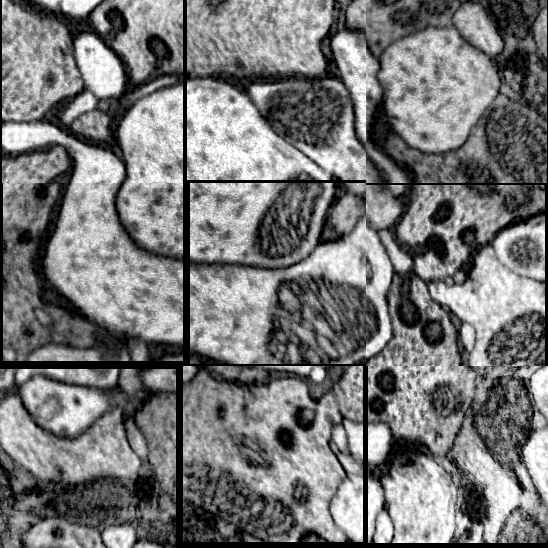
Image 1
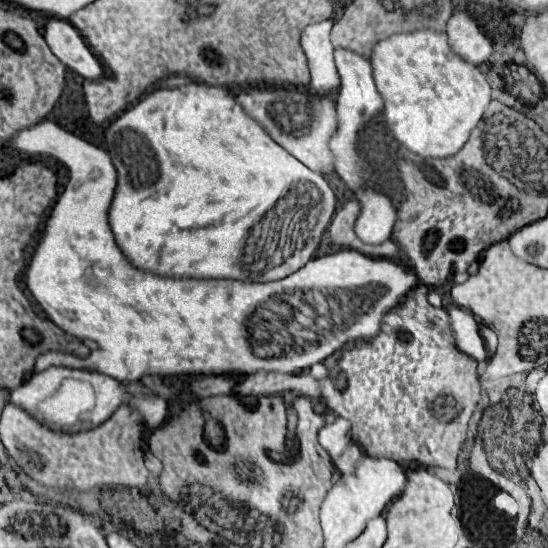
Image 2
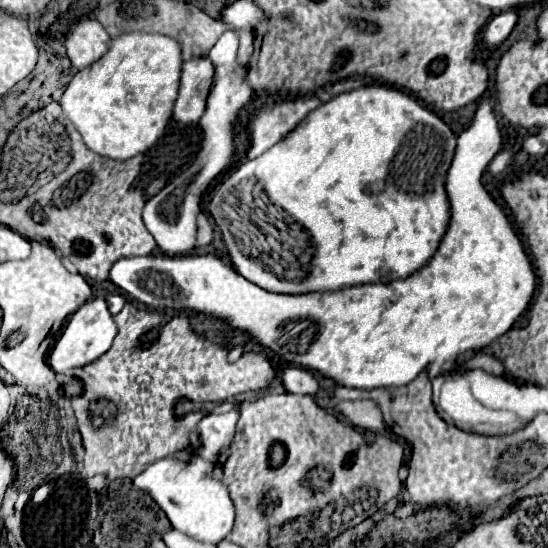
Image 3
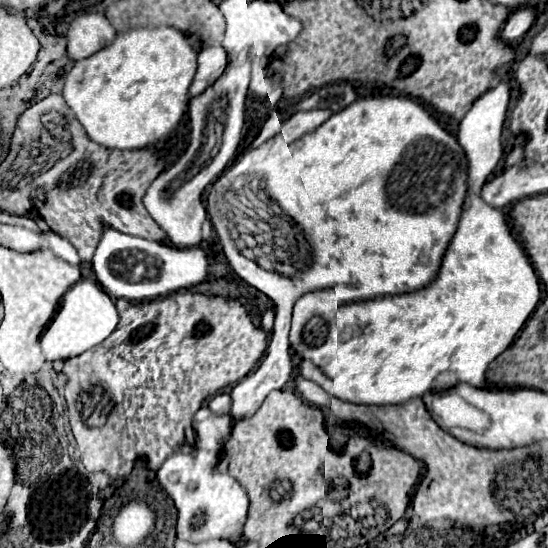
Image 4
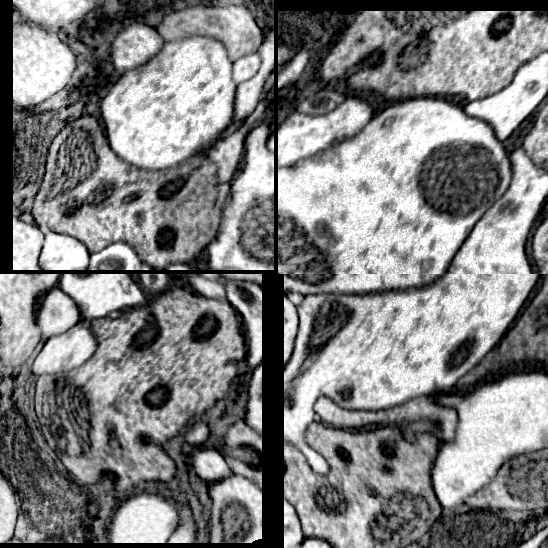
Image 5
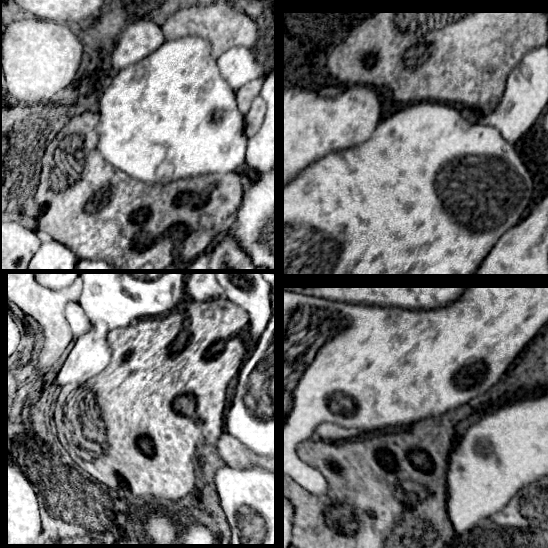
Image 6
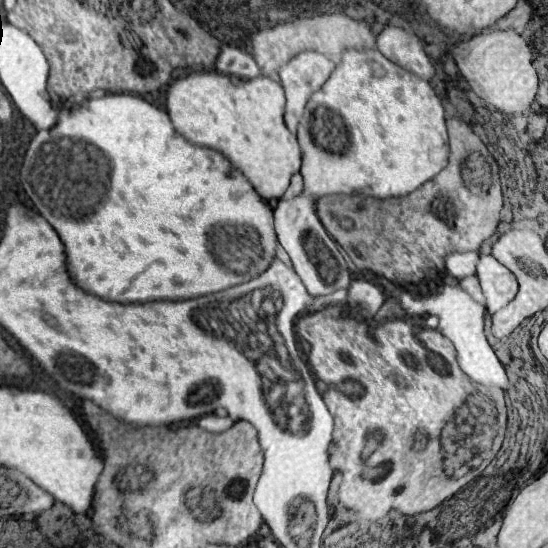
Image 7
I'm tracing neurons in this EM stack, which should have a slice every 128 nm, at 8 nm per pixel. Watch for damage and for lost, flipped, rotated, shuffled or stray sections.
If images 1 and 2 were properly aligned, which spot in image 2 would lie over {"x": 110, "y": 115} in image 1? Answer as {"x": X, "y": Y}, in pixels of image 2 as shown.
{"x": 107, "y": 117}

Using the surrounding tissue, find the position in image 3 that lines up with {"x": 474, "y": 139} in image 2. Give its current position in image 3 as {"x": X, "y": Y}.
{"x": 73, "y": 139}

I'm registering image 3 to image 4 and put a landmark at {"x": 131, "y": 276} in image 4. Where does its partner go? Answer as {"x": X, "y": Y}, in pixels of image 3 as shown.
{"x": 134, "y": 290}

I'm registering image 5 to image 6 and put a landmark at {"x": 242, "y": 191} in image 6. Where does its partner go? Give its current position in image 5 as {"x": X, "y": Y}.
{"x": 251, "y": 194}

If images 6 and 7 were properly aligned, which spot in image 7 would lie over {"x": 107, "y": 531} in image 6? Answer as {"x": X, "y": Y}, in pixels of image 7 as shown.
{"x": 448, "y": 535}

